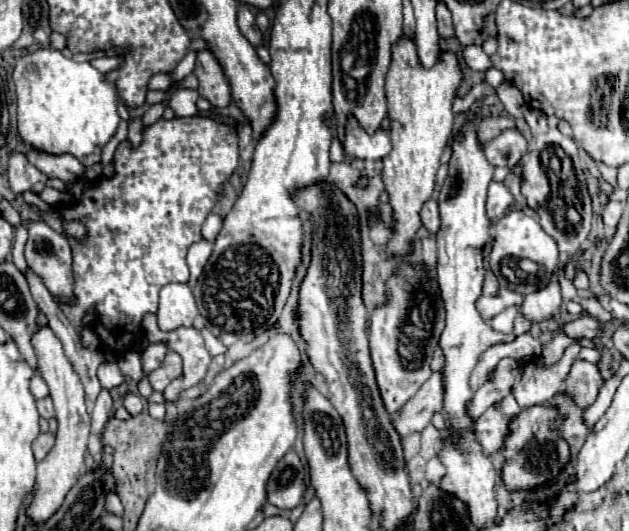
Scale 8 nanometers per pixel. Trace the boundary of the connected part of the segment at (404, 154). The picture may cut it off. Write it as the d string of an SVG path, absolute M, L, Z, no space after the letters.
M401 34L391 50L391 66L387 72L387 104L389 104L389 136L393 150L385 156L383 182L389 192L393 216L397 218L395 238L387 244L387 250L395 256L411 252L411 240L421 226L419 210L431 198L435 188L435 176L439 160L449 144L453 130L453 100L463 82L463 66L453 52L439 52L433 68L423 68L417 56L415 40Z

